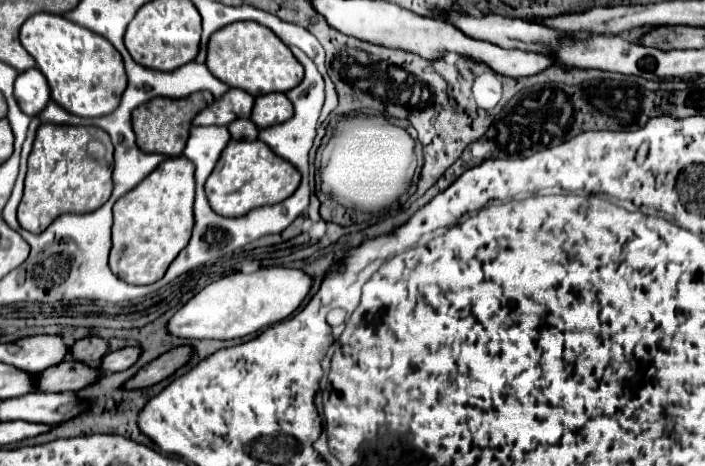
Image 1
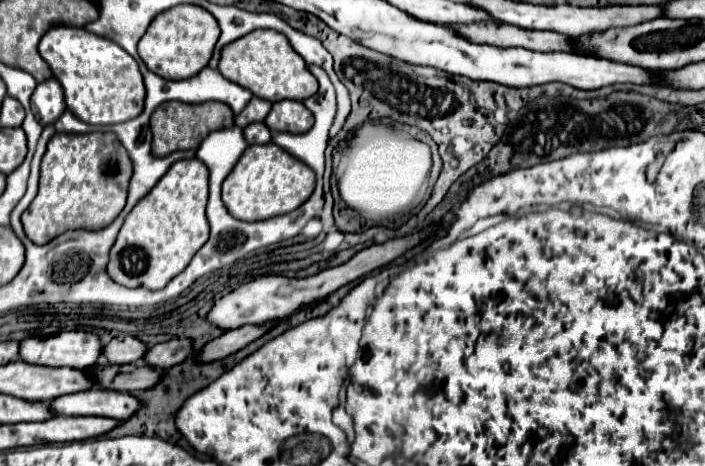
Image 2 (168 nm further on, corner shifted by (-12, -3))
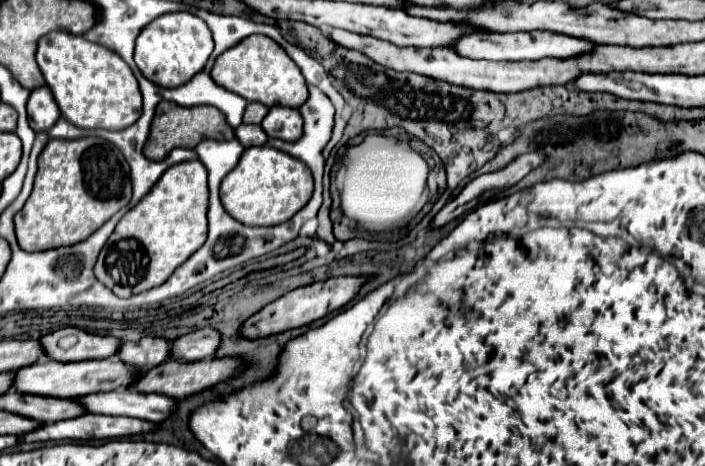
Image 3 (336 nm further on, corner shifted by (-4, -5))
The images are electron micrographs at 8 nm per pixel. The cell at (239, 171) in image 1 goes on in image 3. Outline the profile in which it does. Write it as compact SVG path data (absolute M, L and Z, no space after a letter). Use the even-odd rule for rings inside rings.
M272 146L244 150L236 168L222 180L220 198L228 214L248 226L276 226L302 210L314 192L308 166L298 158Z

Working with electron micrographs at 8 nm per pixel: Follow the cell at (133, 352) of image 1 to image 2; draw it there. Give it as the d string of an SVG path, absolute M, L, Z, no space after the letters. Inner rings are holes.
M172 338L168 342L150 346L148 354L144 354L144 362L148 366L154 366L156 370L166 370L174 364L184 362L190 352L192 352L192 342L188 338Z

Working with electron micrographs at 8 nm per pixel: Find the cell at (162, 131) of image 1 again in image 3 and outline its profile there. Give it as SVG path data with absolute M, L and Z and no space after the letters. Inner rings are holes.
M160 102L156 106L156 114L154 114L154 120L152 120L152 128L150 128L150 136L148 136L148 142L144 146L144 156L150 158L150 160L164 160L174 148L196 148L202 140L232 140L234 138L234 128L226 122L224 114L214 108L214 106L178 106L174 102Z

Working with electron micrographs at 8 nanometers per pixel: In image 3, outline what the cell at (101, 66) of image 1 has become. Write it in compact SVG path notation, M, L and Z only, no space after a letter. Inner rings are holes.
M50 32L40 38L36 60L62 116L78 128L124 130L140 118L142 94L138 82L130 66L116 52L88 42L84 36Z

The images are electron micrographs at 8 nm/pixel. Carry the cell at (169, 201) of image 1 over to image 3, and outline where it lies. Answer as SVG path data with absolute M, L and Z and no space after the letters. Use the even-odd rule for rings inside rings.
M200 160L180 162L168 168L156 188L118 222L98 256L94 268L96 278L120 298L130 298L164 284L206 242L208 196L208 176Z

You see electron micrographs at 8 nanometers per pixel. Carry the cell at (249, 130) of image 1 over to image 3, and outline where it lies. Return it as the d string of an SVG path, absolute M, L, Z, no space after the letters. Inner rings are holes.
M242 124L242 126L238 126L236 138L242 142L244 148L264 146L266 140L268 140L268 136L266 136L266 132L262 130L262 126L256 126L256 124Z

